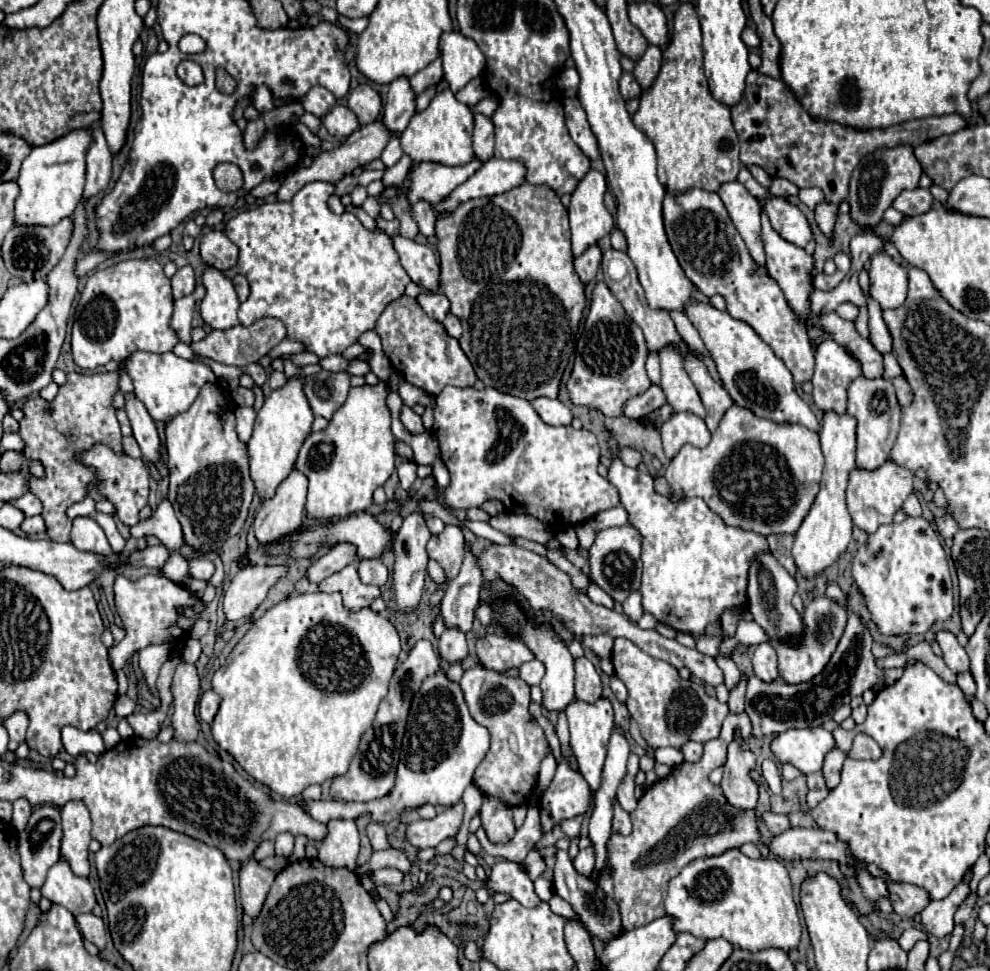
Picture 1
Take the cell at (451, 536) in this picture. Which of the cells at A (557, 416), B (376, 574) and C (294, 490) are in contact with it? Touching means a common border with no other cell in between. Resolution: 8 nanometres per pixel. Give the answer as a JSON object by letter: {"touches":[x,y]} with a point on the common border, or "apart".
{"A":"apart","B":"apart","C":"apart"}

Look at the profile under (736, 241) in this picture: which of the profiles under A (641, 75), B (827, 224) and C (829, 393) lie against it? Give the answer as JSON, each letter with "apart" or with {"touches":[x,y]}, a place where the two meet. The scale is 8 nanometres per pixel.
{"A":"apart","B":"apart","C":{"touches":[814,363]}}

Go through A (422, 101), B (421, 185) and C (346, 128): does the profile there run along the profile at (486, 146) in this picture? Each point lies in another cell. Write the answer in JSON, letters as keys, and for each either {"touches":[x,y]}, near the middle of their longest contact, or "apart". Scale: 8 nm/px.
{"A":"apart","B":{"touches":[479,158]},"C":"apart"}

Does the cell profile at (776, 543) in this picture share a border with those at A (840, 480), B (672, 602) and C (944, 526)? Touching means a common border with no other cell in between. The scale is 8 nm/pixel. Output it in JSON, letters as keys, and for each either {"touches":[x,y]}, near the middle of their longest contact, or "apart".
{"A":{"touches":[791,553]},"B":{"touches":[767,543]},"C":"apart"}

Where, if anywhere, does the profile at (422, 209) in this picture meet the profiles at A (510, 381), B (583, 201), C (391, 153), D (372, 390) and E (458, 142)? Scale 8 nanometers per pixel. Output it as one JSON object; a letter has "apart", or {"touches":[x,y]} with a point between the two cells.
{"A":{"touches":[434,224]},"B":"apart","C":"apart","D":"apart","E":"apart"}

